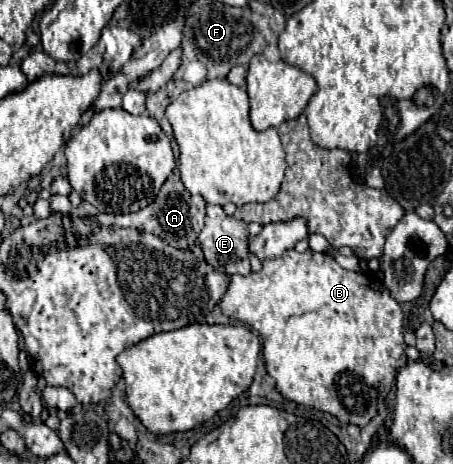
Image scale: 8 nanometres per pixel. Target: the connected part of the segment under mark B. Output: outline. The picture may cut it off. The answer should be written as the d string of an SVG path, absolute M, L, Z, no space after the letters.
M288 249L278 259L264 259L260 271L232 277L220 301L220 309L226 317L250 325L262 337L266 371L274 377L276 389L286 399L326 411L342 423L368 425L376 415L378 401L390 393L398 369L408 361L402 349L400 303L392 299L384 285L374 283L368 275L346 271L326 253L312 249L304 253Z

